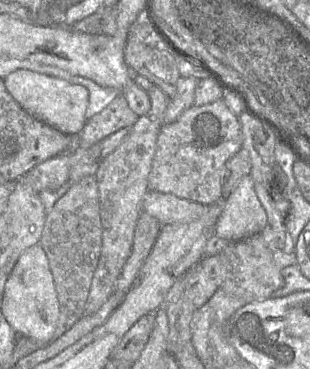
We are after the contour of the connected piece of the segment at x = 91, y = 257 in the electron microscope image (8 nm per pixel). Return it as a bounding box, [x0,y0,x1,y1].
[40,176,102,341]

